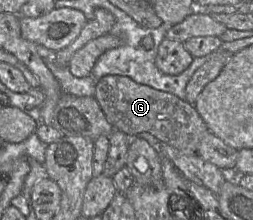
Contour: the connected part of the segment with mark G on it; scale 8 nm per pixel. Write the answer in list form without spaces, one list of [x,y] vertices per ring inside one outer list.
[[[105,75],[98,79],[94,98],[114,129],[129,137],[147,132],[161,144],[168,144],[185,154],[196,153],[200,139],[208,131],[193,105],[171,93],[139,84],[126,76]]]

